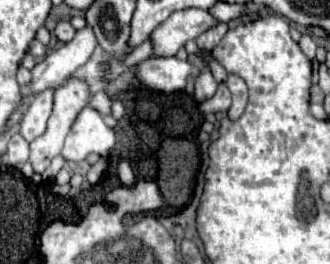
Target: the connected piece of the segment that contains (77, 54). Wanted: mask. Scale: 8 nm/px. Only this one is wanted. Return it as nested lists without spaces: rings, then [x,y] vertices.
[[[86,26],[76,32],[74,40],[62,44],[60,48],[46,54],[34,68],[32,68],[32,82],[22,86],[24,96],[36,96],[46,88],[58,88],[66,78],[74,74],[76,68],[84,66],[90,58],[92,50],[96,48],[94,32]]]

